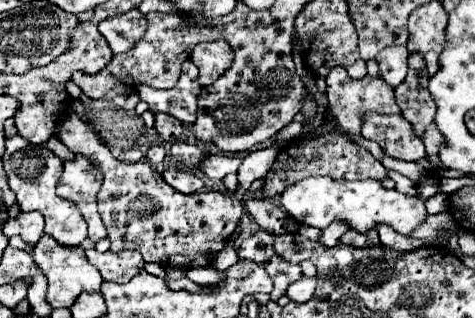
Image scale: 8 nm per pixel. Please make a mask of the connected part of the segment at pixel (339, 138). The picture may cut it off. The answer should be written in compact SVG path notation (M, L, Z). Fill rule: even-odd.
M325 133L317 139L299 139L291 145L285 145L279 157L275 159L271 171L267 173L265 181L265 195L277 197L283 193L283 189L295 181L301 181L309 175L327 175L333 179L385 179L387 171L385 167L369 153L363 151L357 143L351 143L345 133Z

